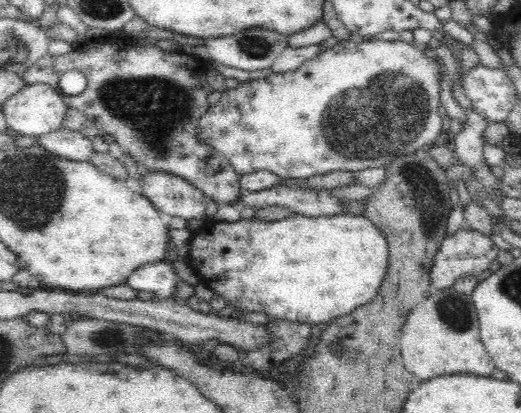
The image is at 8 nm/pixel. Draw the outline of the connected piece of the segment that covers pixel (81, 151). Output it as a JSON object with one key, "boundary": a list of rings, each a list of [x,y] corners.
{"boundary":[[[63,127],[56,132],[35,139],[37,145],[44,147],[56,157],[74,162],[90,162],[95,151],[90,139]]]}

